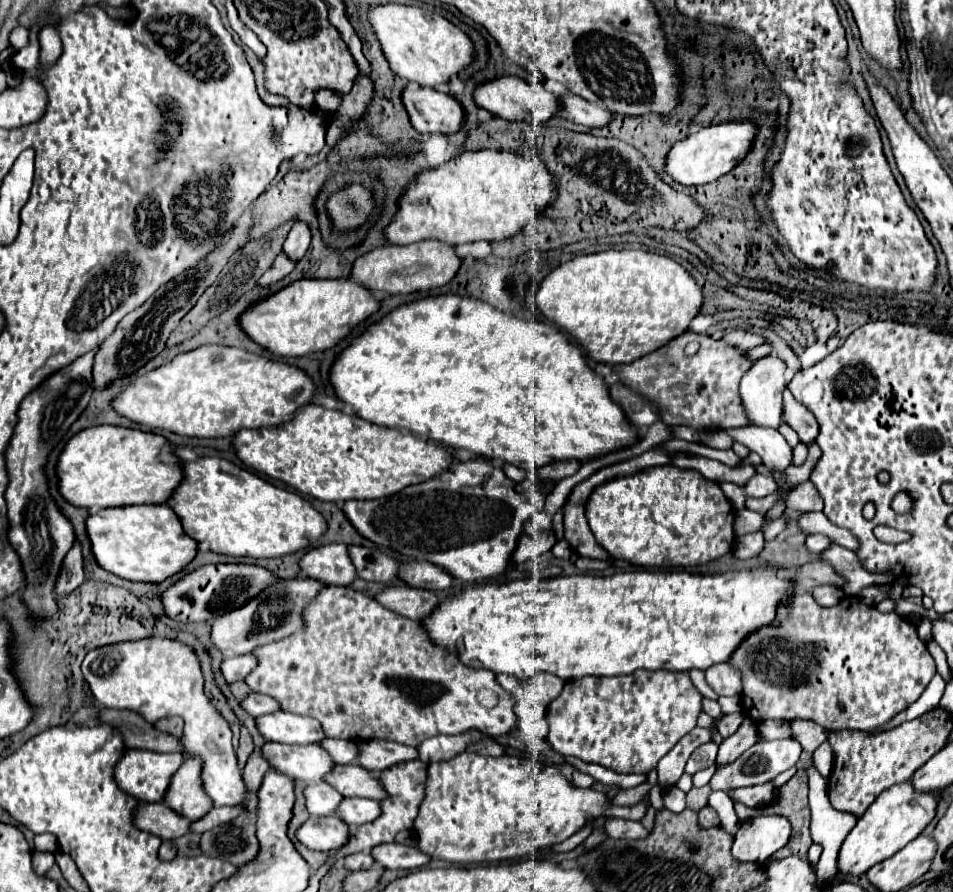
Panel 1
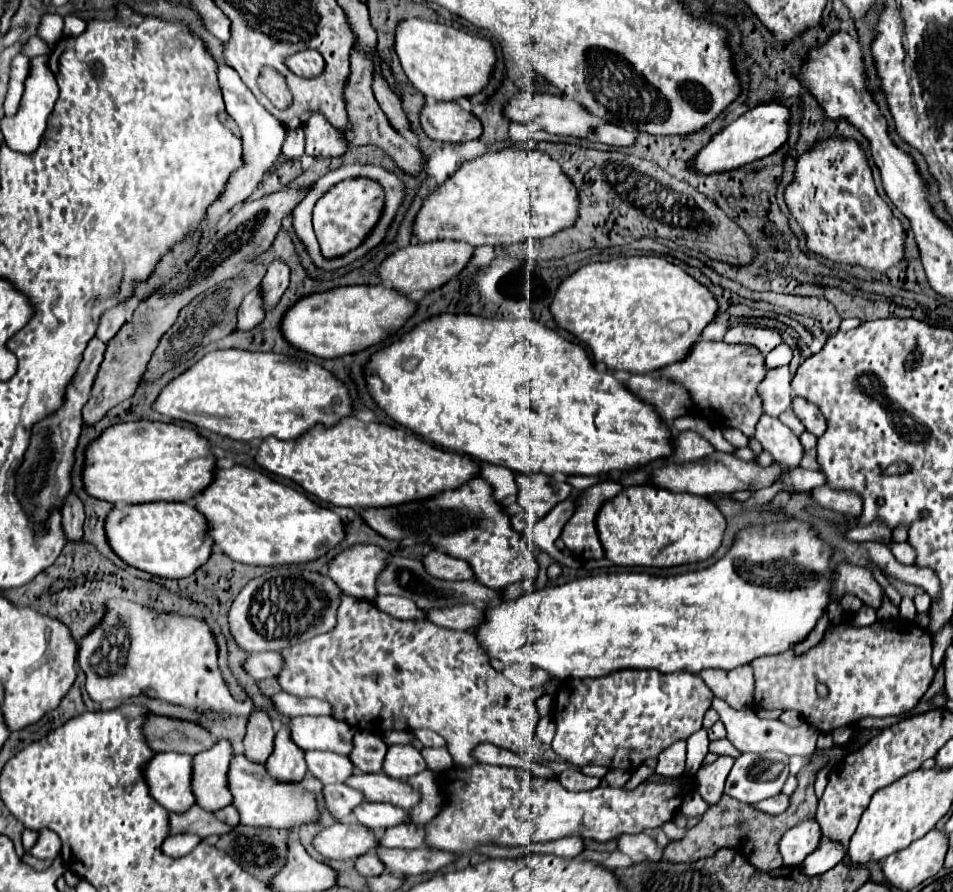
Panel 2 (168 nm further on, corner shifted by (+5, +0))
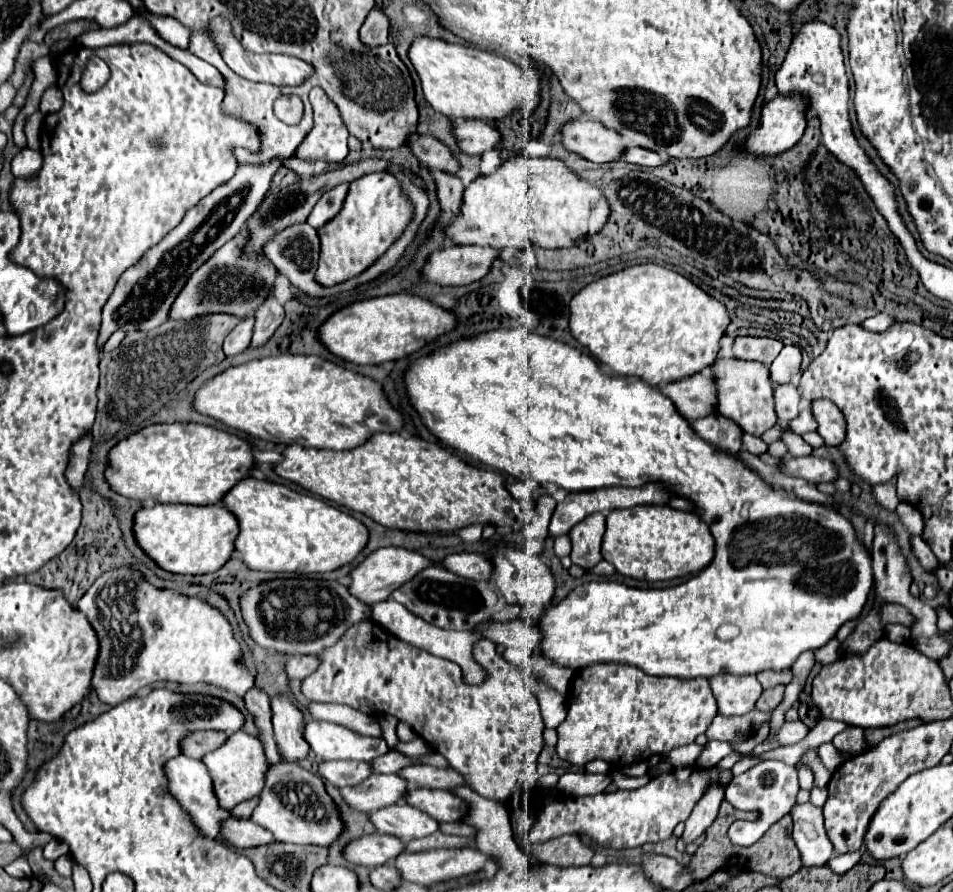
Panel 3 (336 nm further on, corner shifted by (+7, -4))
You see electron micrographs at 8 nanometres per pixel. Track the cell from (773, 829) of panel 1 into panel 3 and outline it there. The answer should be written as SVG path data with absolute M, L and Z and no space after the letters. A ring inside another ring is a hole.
M797 804L791 810L793 840L801 852L803 866L823 866L833 858L833 844L823 828L823 810L807 804Z

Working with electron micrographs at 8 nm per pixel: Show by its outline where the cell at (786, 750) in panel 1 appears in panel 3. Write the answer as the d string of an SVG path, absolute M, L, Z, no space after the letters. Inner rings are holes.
M765 760L751 770L747 770L741 776L735 776L733 782L727 786L725 798L731 802L737 810L755 810L759 817L755 821L735 821L728 830L728 836L737 846L751 846L755 844L777 820L781 820L785 814L791 812L791 808L797 804L797 792L799 792L799 780L797 780L797 768L787 766L781 760Z

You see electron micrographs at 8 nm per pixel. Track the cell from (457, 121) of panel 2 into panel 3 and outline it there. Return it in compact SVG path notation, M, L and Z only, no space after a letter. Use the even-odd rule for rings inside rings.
M465 120L459 124L453 122L453 134L459 148L471 156L481 156L501 142L501 132L481 120Z

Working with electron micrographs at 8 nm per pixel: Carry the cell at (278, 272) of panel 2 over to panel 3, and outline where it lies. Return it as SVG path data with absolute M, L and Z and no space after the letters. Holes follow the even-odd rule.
M271 294L257 310L255 314L255 328L253 328L253 338L251 338L251 346L253 348L261 348L265 346L265 342L275 334L275 330L281 326L285 318L283 306L275 300L275 296Z

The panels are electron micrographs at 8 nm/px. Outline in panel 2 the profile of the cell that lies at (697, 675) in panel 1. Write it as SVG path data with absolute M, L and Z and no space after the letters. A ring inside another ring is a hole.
M713 698L711 708L715 708L727 728L727 738L739 752L767 752L767 750L779 750L783 754L799 754L811 758L815 750L815 742L819 732L811 730L809 726L799 726L799 728L789 728L779 720L765 720L755 714L755 710L735 710L727 702L721 702L719 698Z

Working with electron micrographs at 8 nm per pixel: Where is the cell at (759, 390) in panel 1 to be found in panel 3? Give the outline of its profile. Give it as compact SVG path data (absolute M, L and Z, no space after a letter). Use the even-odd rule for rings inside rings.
M781 384L775 388L775 410L779 416L779 422L791 422L799 416L799 402L801 394L793 384Z

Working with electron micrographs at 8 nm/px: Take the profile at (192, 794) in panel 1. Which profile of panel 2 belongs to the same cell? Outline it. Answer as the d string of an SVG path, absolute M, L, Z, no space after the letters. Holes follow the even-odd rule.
M219 740L209 750L195 754L191 794L199 808L215 812L231 804L231 794L227 790L227 768L231 756L233 746L227 740Z

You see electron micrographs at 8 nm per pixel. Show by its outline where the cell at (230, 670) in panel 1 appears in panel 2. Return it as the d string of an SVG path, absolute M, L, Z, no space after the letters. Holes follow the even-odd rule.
M259 652L259 654L247 656L247 660L243 662L243 670L251 678L261 680L261 678L275 676L279 672L279 664L283 664L279 658L279 652Z

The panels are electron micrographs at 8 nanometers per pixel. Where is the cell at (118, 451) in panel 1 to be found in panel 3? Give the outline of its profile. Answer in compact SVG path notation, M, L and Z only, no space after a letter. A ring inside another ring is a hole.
M155 424L131 434L109 452L111 464L105 472L115 492L141 502L173 502L173 504L219 504L225 494L241 480L249 478L255 466L251 442L225 430L205 424Z

